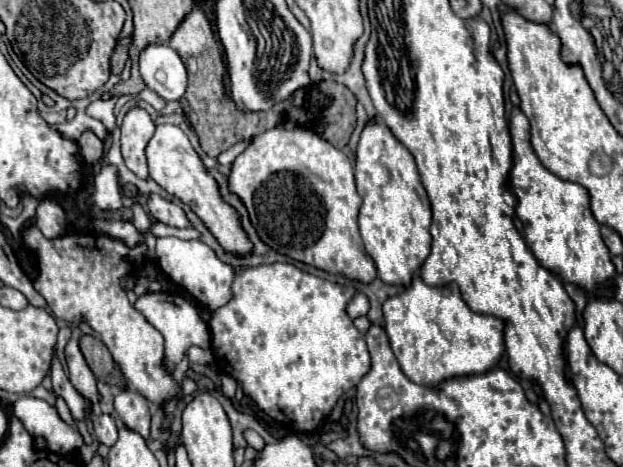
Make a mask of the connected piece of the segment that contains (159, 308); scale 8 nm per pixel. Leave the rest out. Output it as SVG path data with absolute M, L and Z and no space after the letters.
M145 293L137 299L135 309L141 311L145 315L145 319L165 337L165 359L163 359L163 363L165 363L169 373L175 371L177 363L183 359L183 355L187 353L187 349L191 345L197 345L203 349L211 347L209 327L201 321L199 313L195 311L195 307L187 299L183 299L179 295L167 295L167 293Z

